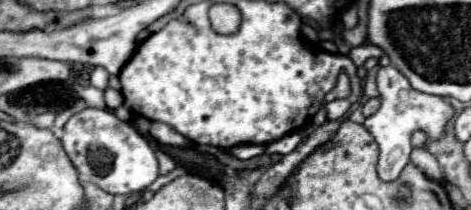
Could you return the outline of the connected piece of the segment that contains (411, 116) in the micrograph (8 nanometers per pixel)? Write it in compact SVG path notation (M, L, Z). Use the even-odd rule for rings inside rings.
M383 66L377 72L377 88L381 106L369 116L363 126L371 132L375 142L379 144L379 164L377 174L385 182L393 182L399 178L401 170L409 164L411 154L411 134L423 130L431 140L441 140L447 130L447 122L455 116L455 108L443 96L429 96L425 92L417 92L411 88L409 80L397 72L393 66Z

